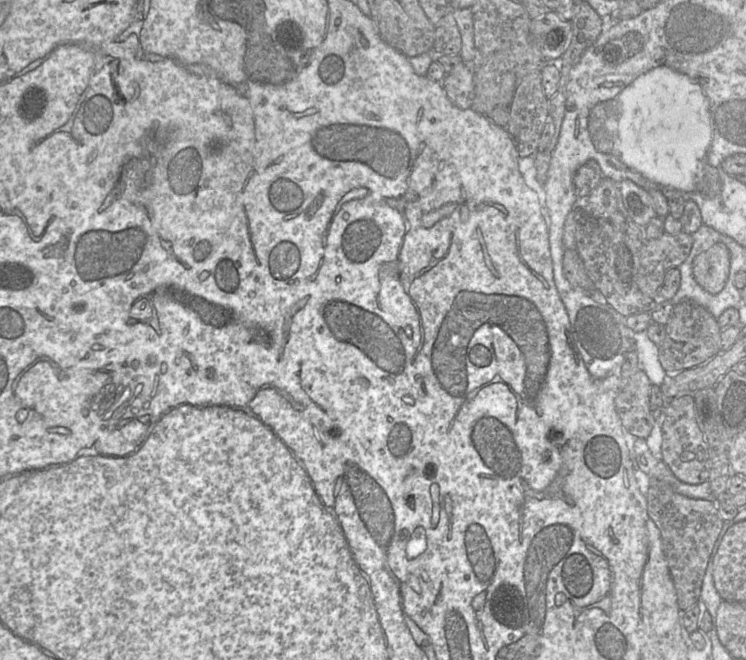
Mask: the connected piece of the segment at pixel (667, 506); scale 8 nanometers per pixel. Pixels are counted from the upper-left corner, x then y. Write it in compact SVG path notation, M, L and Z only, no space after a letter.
M651 478L646 499L648 515L661 534L679 609L685 611L699 601L708 561L725 521L720 517L713 499L694 499L681 495L667 482L657 478Z

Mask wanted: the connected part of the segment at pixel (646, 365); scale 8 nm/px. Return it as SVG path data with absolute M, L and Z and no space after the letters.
M647 331L635 332L634 343L638 351L639 369L643 370L652 384L660 386L667 374L659 362L659 347L652 342Z

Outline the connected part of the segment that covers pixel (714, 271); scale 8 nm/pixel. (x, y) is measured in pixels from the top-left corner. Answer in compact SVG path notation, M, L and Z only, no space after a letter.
M722 243L712 245L694 258L693 275L696 282L711 294L719 293L730 272L730 253Z

